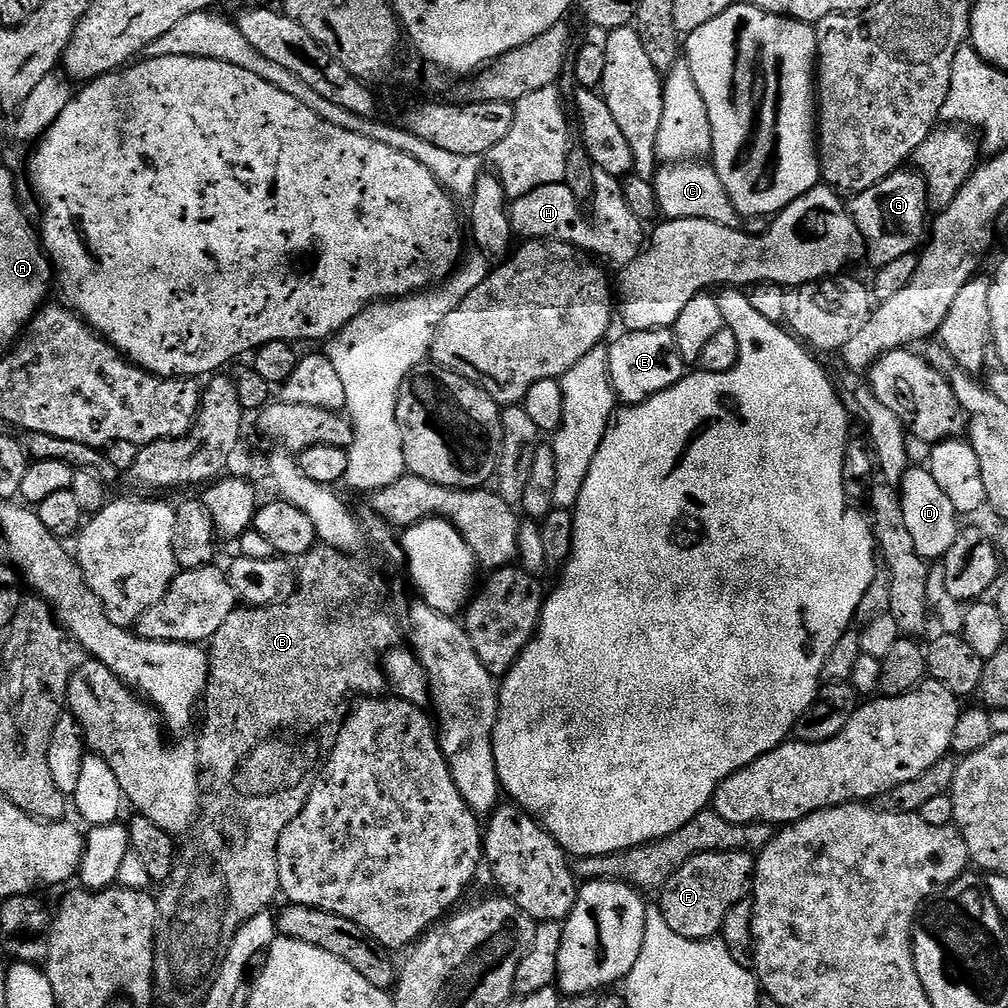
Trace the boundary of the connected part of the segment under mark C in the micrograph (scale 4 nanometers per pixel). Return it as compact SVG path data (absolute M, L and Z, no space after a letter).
M681 161L672 165L663 163L653 178L660 212L667 219L704 219L720 225L737 228L742 217L730 202L730 196L711 165L699 161Z

